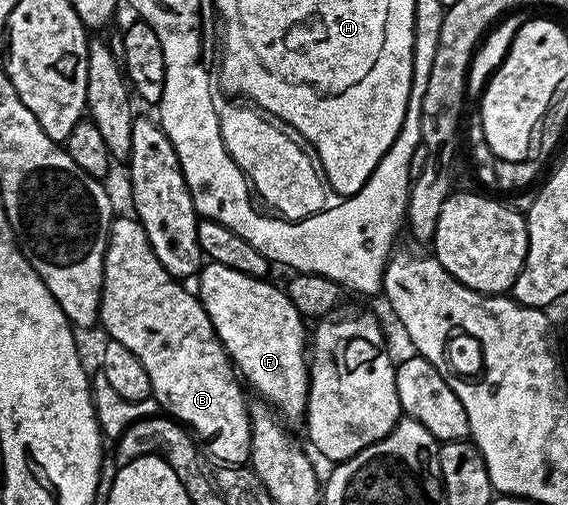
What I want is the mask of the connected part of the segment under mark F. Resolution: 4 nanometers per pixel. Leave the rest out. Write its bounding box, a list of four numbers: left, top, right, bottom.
[198,262,310,418]

